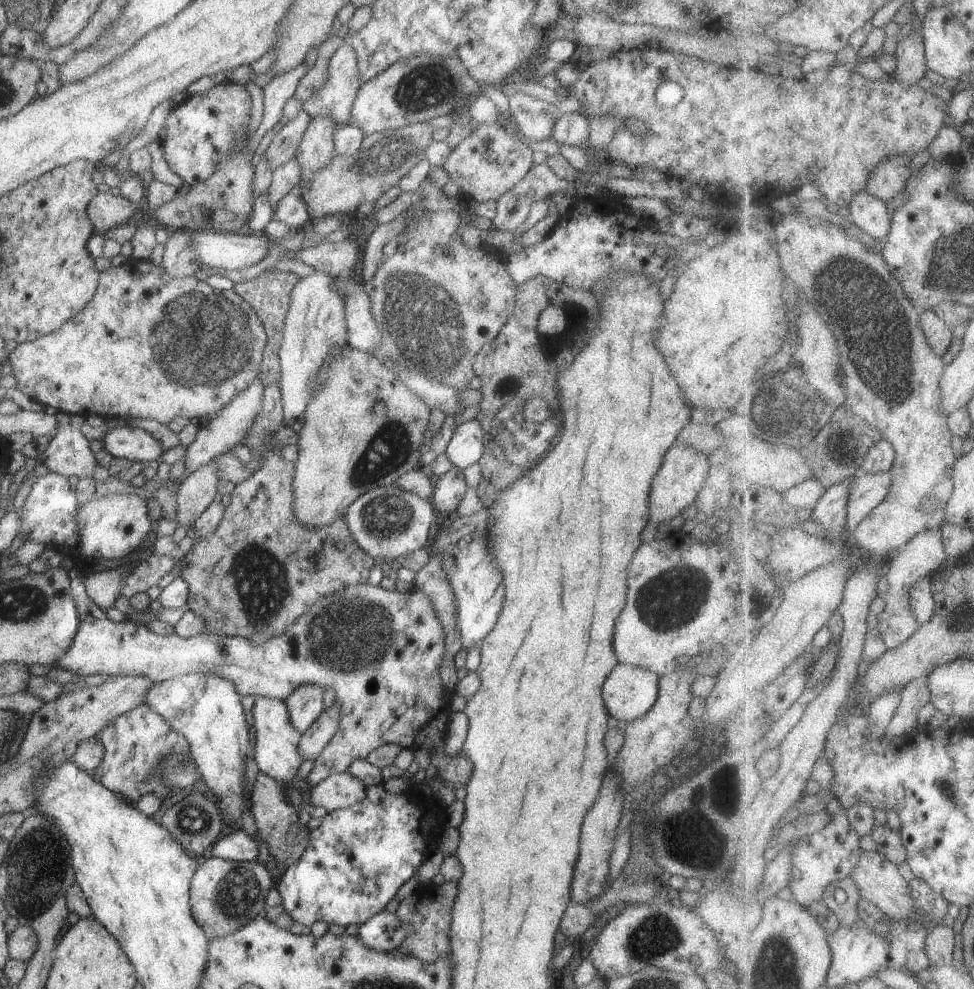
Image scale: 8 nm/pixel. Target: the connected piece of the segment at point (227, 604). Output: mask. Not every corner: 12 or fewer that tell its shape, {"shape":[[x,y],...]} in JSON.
{"shape":[[279,384],[243,439],[264,464],[182,559],[206,633],[264,644],[376,563],[344,518],[296,520],[272,444]]}

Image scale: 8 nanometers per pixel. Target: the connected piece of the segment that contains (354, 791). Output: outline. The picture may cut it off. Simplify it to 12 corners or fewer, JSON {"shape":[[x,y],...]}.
{"shape":[[335,773],[313,786],[312,806],[328,811],[367,799],[352,774]]}

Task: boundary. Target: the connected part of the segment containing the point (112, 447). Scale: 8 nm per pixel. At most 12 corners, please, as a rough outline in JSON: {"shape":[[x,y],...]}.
{"shape":[[118,426],[106,432],[113,458],[148,464],[166,453],[144,430]]}

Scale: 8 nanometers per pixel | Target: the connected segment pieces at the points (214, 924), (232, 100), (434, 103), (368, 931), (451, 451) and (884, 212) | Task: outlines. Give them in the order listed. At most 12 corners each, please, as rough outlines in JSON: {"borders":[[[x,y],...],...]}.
{"borders":[[[201,859],[190,880],[194,921],[209,940],[266,910],[263,859]],[[227,80],[190,95],[160,138],[188,186],[213,176],[249,121]],[[456,56],[402,58],[363,83],[364,136],[468,108],[483,95]],[[381,911],[360,924],[356,938],[393,952],[412,930],[395,912]],[[473,419],[453,426],[446,448],[462,470],[481,462],[484,434]],[[869,191],[852,202],[851,221],[874,239],[887,241],[893,215]]]}

